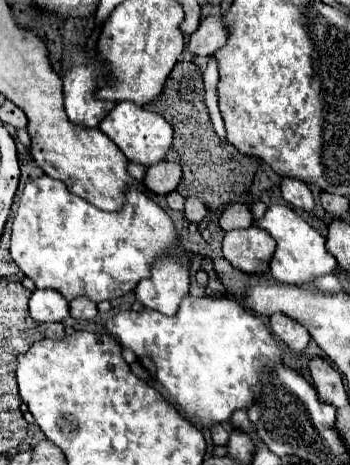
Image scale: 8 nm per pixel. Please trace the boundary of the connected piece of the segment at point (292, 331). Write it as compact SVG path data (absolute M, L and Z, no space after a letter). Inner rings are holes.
M273 314L273 316L271 316L271 328L273 328L273 332L279 336L279 340L285 342L285 344L287 344L291 350L295 350L295 352L305 350L305 346L307 346L309 340L311 340L307 328L299 326L295 320L291 320L291 318L285 316L285 314Z

